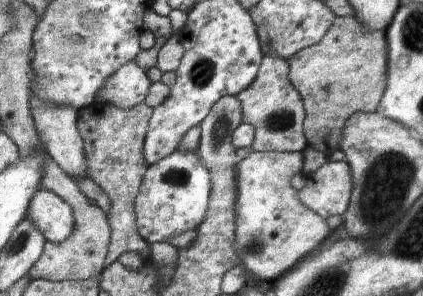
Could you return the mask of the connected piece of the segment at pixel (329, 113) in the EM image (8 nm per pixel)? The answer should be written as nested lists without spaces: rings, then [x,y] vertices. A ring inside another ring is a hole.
[[[340,16],[320,42],[304,50],[297,50],[288,62],[289,79],[294,87],[298,87],[298,91],[302,91],[302,95],[306,95],[305,111],[310,111],[310,119],[306,119],[306,139],[310,147],[321,151],[328,158],[341,146],[343,131],[350,117],[358,112],[370,113],[380,110],[389,73],[389,42],[386,32],[368,31],[365,23],[356,19],[356,16]]]

